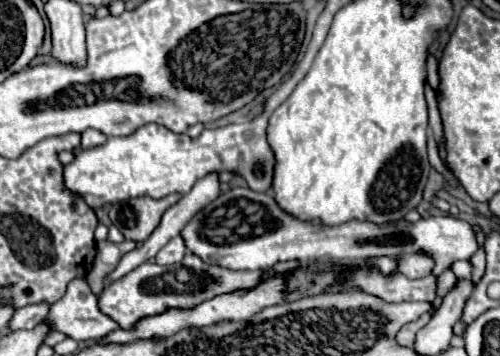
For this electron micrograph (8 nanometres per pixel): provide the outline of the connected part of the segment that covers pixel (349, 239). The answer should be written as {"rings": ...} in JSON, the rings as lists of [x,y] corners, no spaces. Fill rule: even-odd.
{"rings":[[[231,188],[229,192],[221,194],[213,204],[203,208],[181,232],[187,250],[201,256],[209,264],[219,264],[223,268],[233,268],[233,270],[259,270],[259,268],[271,268],[277,262],[285,260],[335,260],[335,262],[361,262],[367,258],[379,258],[379,256],[397,256],[401,252],[425,252],[437,262],[437,294],[445,296],[455,284],[457,278],[451,272],[451,264],[457,260],[467,260],[471,258],[473,252],[477,252],[481,246],[477,242],[477,234],[473,226],[465,220],[453,218],[453,216],[431,216],[431,218],[421,218],[417,222],[387,222],[387,224],[375,224],[375,222],[359,222],[359,220],[349,220],[337,226],[325,226],[321,220],[305,222],[299,220],[279,208],[275,202],[273,194],[265,192],[253,192],[249,188]]]}

